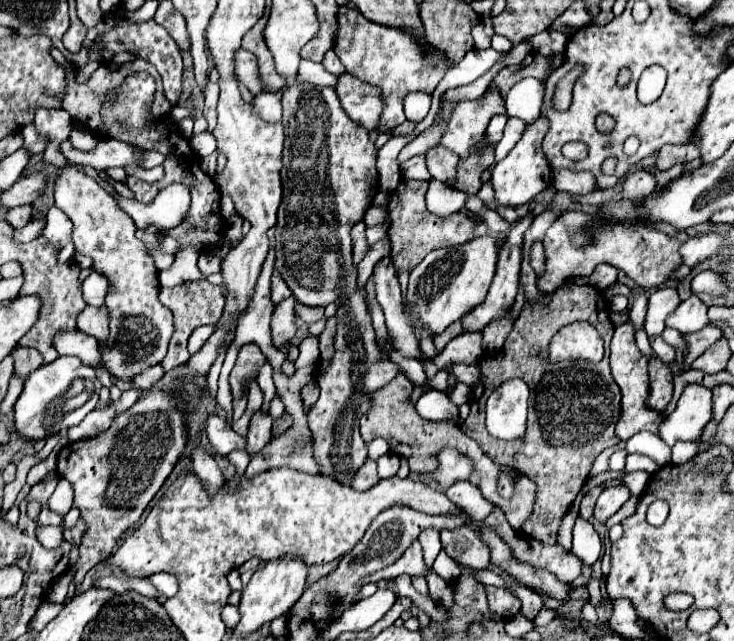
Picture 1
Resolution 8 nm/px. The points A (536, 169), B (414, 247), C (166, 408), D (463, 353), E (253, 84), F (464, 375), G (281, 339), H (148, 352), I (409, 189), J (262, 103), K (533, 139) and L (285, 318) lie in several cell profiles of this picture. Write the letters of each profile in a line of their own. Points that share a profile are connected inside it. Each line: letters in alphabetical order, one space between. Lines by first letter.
A K
B I
C
D
E
F
G L
H
J

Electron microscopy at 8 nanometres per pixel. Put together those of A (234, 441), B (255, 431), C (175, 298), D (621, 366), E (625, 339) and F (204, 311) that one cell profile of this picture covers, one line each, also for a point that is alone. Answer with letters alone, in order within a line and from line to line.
A
B
C F
D E

